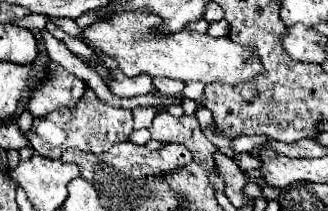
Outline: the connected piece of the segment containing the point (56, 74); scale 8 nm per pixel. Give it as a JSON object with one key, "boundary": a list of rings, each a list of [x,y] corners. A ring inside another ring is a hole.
{"boundary":[[[49,62],[47,72],[49,74],[37,84],[25,106],[35,118],[47,116],[59,106],[73,108],[73,104],[77,104],[81,98],[81,92],[85,92],[85,82],[69,74],[63,66]]]}

